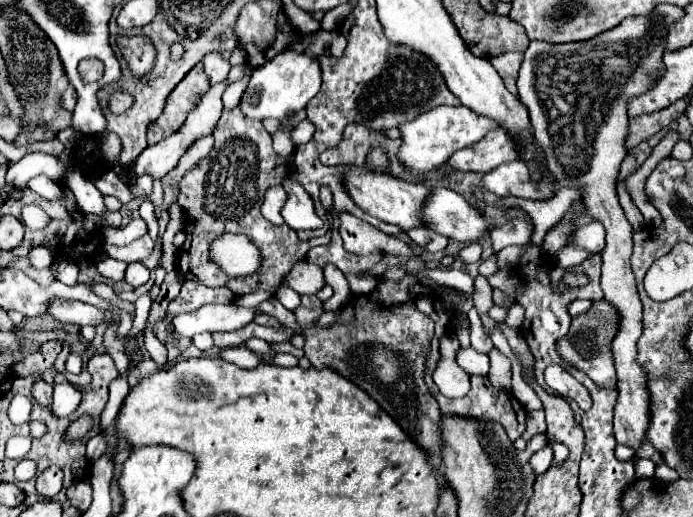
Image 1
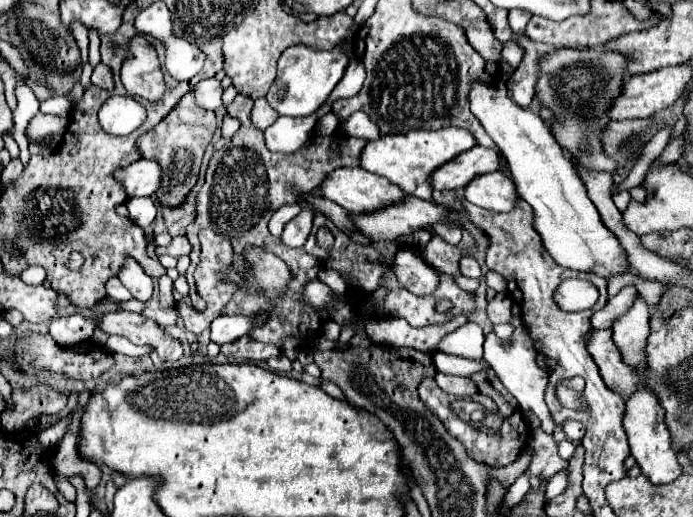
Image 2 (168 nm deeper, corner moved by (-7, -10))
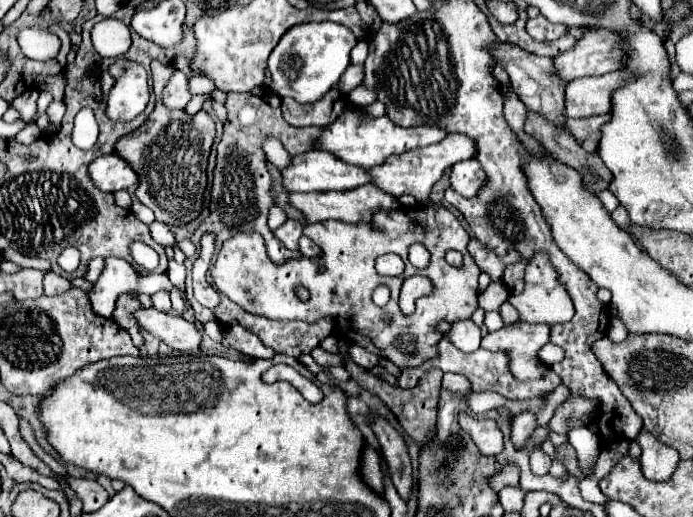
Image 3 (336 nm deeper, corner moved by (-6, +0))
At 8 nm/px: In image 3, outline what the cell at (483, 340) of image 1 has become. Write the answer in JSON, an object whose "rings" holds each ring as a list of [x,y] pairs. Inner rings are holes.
{"rings":[[[516,322],[512,326],[502,326],[498,332],[488,332],[482,338],[482,348],[490,350],[490,352],[510,352],[512,354],[512,374],[518,380],[534,380],[538,376],[544,374],[544,366],[540,366],[540,358],[538,358],[538,350],[550,342],[550,326],[546,324],[522,324]]]}

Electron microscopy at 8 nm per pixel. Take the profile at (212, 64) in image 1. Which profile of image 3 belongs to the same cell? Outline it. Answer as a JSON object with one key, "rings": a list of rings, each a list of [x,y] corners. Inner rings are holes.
{"rings":[[[174,70],[168,84],[164,86],[164,94],[162,94],[164,106],[174,108],[174,110],[182,110],[190,98],[192,96],[188,92],[188,76],[184,76],[180,70]]]}

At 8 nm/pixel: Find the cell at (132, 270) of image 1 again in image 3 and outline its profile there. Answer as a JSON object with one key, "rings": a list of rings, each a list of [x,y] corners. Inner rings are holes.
{"rings":[[[106,258],[102,280],[98,280],[92,290],[88,292],[88,298],[92,302],[92,308],[98,316],[110,318],[114,312],[114,300],[118,294],[124,292],[138,292],[138,294],[156,294],[160,290],[172,292],[172,282],[164,274],[140,274],[136,268],[120,258]]]}

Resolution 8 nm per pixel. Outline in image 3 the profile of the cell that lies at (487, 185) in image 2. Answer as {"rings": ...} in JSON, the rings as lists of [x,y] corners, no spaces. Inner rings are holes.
{"rings":[[[474,158],[462,160],[454,164],[450,170],[450,188],[462,194],[464,198],[476,196],[484,182],[486,182],[486,174],[482,172],[482,166]]]}

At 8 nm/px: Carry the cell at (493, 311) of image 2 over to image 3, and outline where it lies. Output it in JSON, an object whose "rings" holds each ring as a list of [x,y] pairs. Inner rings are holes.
{"rings":[[[504,302],[504,304],[500,306],[500,314],[502,314],[504,324],[514,324],[514,322],[518,322],[518,320],[520,320],[520,318],[518,318],[516,308],[514,308],[510,302]]]}

